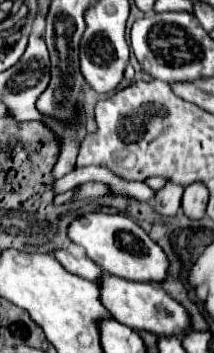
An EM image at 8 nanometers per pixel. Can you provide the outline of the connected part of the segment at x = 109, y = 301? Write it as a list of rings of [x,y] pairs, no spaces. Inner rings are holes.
[[[106,275],[102,281],[102,287],[100,287],[100,293],[102,293],[102,303],[104,303],[104,307],[108,307],[110,315],[126,327],[132,327],[136,331],[146,329],[158,337],[172,337],[176,331],[180,331],[180,335],[184,337],[190,331],[188,311],[176,299],[172,299],[164,289],[160,289],[152,283],[124,281],[120,277]]]

